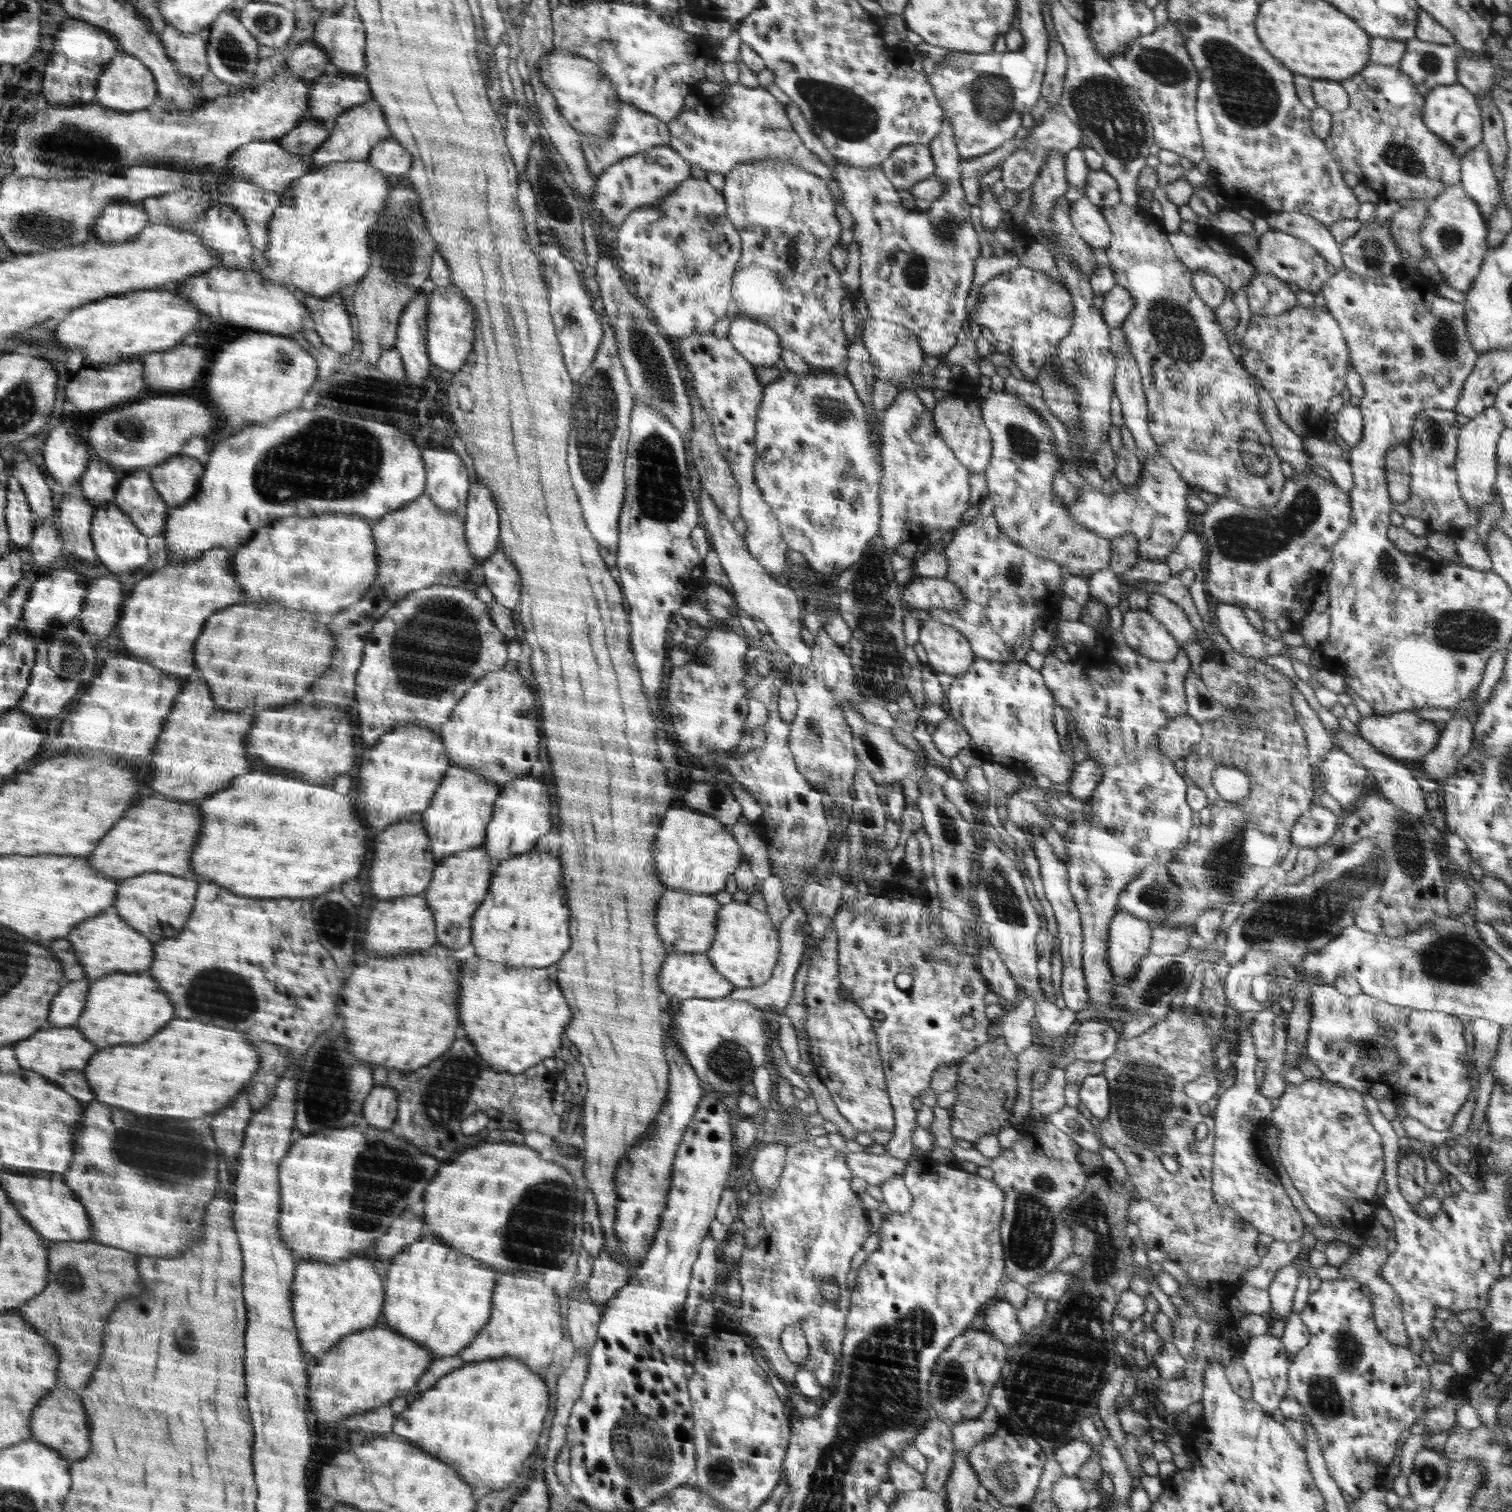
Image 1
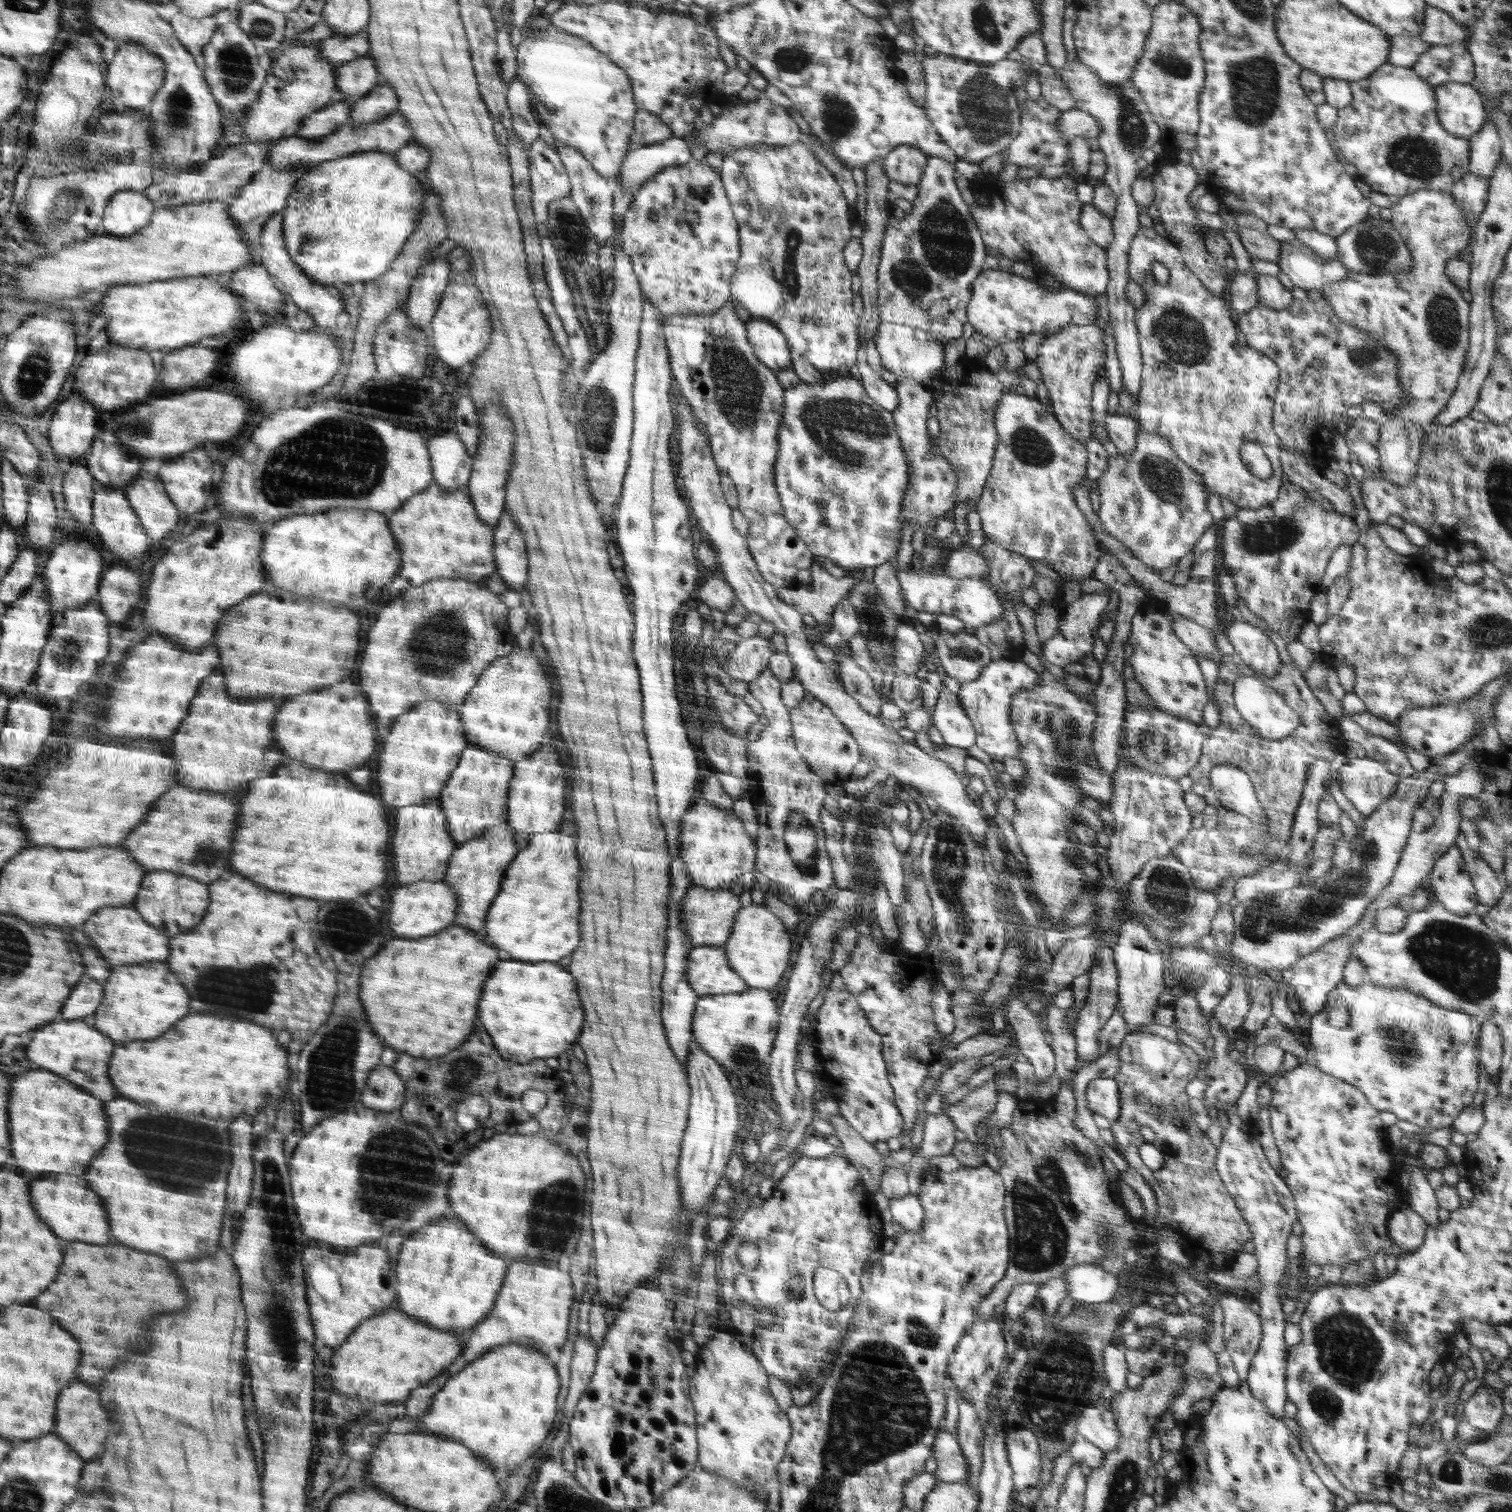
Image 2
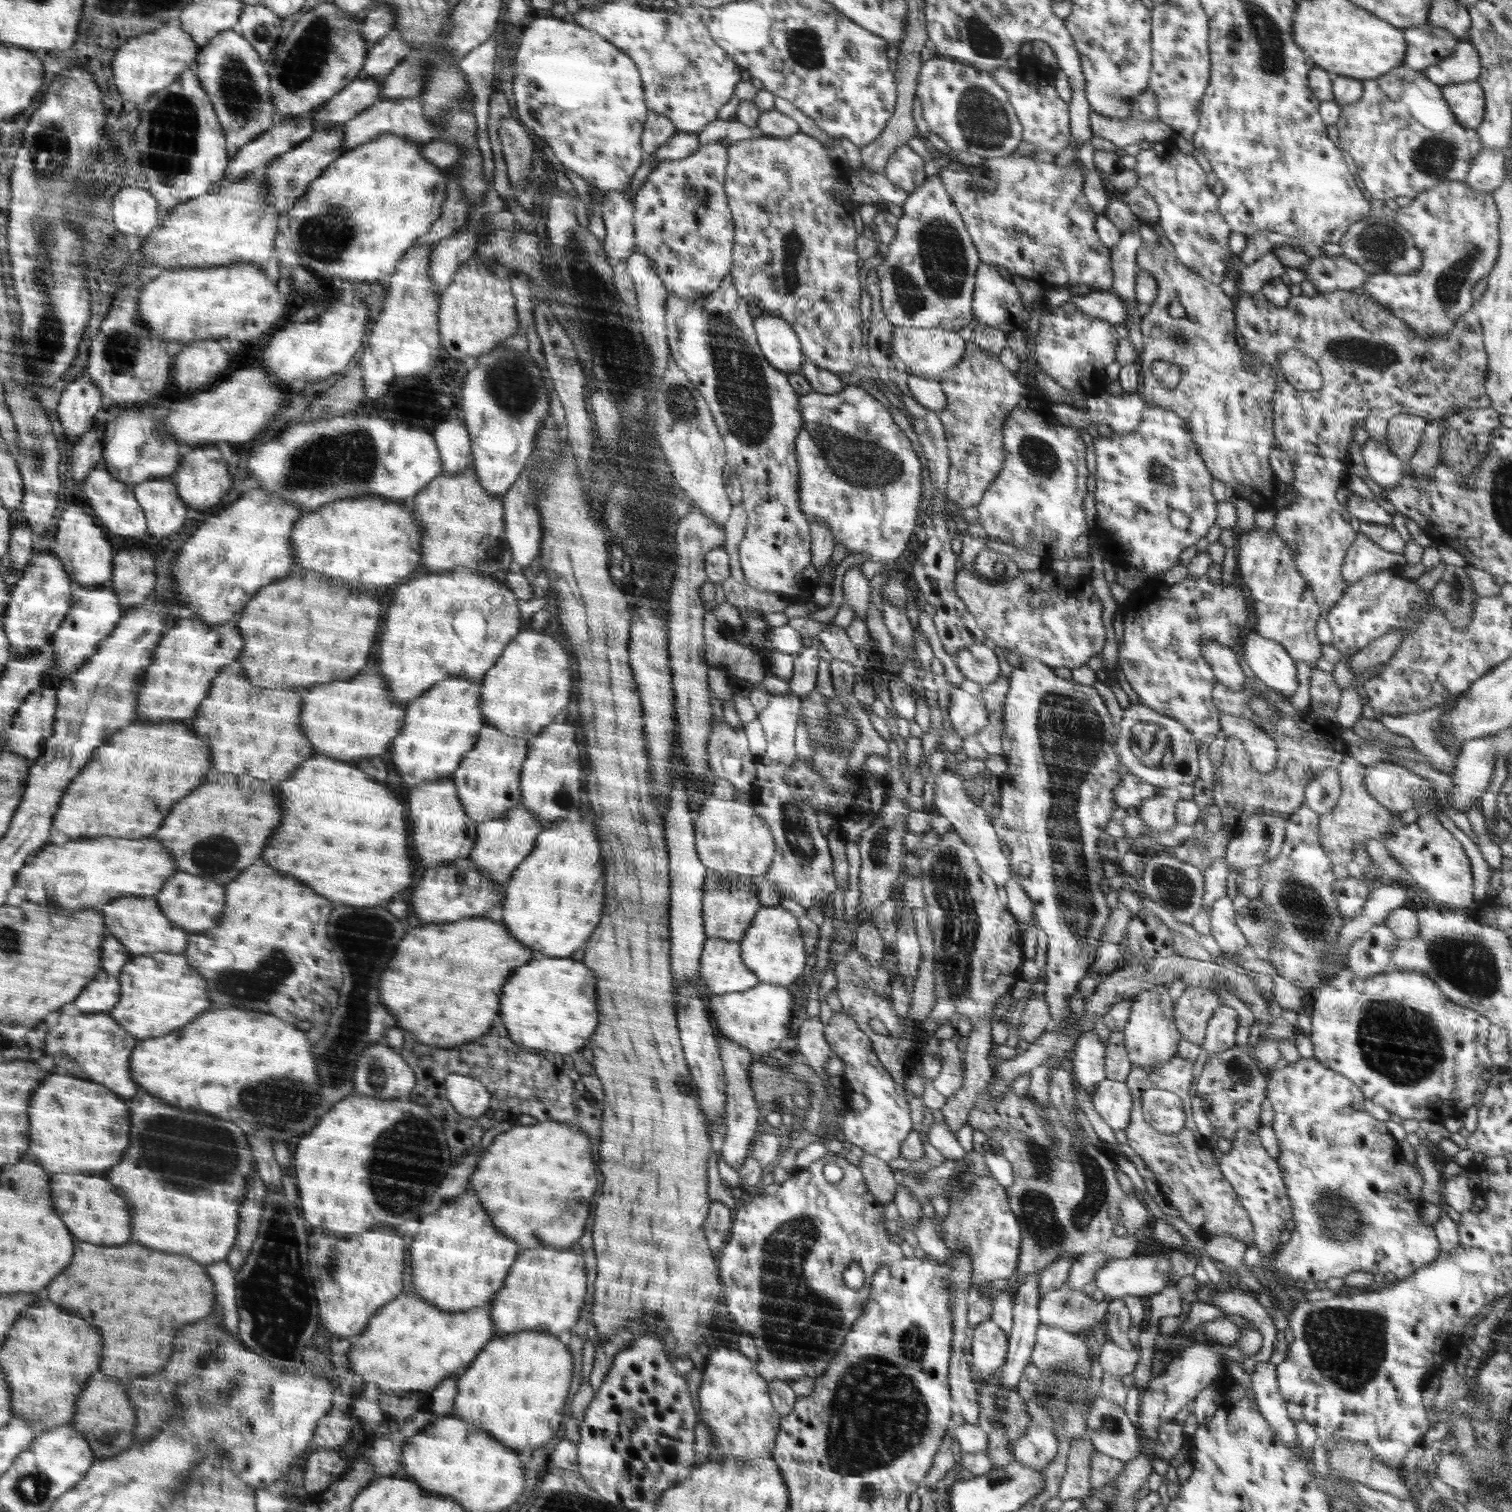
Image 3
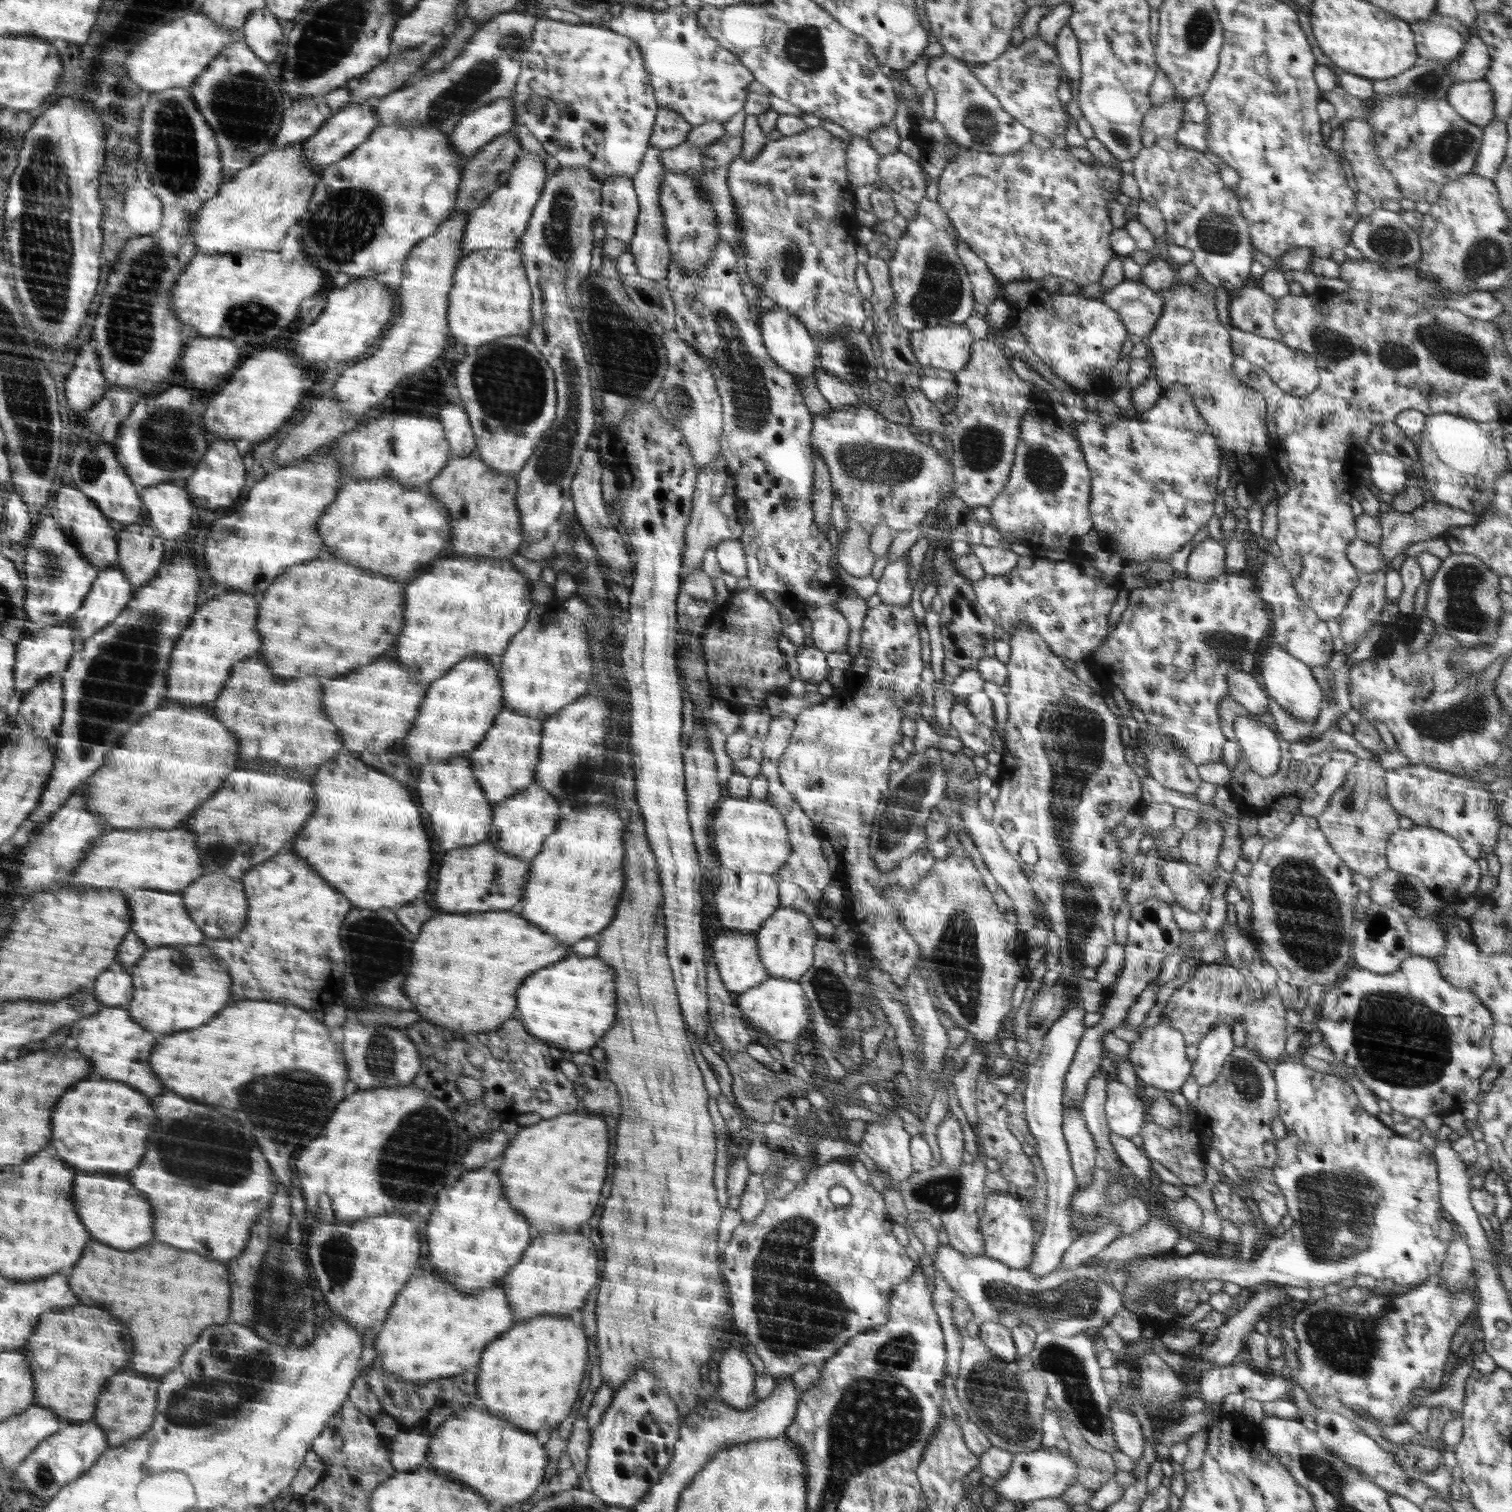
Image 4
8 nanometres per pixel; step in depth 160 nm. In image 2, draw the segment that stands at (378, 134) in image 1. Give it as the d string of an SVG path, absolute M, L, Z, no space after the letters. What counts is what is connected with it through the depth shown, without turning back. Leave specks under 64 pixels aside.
M380 82L364 98L358 99L351 106L348 121L361 124L380 122L397 108L397 96L393 86Z

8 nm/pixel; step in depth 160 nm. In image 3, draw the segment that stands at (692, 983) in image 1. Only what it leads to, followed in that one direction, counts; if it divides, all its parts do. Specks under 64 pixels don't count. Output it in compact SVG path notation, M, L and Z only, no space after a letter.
M708 938L704 943L700 957L699 980L708 987L710 995L726 993L742 993L754 989L759 984L758 977L752 973L750 967L740 958L740 943L721 938Z

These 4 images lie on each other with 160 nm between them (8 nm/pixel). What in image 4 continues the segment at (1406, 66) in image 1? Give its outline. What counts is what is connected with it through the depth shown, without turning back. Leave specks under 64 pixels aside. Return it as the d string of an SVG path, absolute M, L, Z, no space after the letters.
M1472 35L1460 56L1446 65L1446 72L1455 82L1468 82L1484 79L1493 59L1488 47L1478 36Z

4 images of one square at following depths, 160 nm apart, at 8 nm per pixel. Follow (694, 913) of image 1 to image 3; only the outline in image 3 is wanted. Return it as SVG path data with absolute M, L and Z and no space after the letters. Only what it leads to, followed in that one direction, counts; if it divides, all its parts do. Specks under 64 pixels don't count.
M707 871L703 886L703 925L707 938L721 938L739 942L743 934L752 926L756 914L763 908L757 897L759 879L738 877L732 874L716 874Z

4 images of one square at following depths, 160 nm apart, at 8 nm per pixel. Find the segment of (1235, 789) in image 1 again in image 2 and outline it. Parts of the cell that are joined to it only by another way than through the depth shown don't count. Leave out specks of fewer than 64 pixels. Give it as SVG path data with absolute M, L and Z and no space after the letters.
M1220 764L1210 772L1211 790L1219 803L1236 813L1244 814L1252 822L1267 822L1267 814L1257 799L1248 774L1228 764Z

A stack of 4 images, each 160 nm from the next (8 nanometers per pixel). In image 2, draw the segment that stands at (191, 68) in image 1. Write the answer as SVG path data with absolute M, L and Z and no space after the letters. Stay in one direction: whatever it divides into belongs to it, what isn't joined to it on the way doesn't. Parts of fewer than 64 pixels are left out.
M174 14L170 20L171 26L174 26L177 38L194 55L195 62L203 69L205 60L203 55L204 47L207 41L217 30L218 22L212 16L208 18L190 18L184 14Z

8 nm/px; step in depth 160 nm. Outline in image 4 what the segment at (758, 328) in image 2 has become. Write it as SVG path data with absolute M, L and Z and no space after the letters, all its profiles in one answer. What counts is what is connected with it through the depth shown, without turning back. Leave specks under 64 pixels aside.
M775 306L772 311L763 314L762 320L758 319L757 322L768 355L792 375L811 377L819 361L819 348L798 315L787 308Z

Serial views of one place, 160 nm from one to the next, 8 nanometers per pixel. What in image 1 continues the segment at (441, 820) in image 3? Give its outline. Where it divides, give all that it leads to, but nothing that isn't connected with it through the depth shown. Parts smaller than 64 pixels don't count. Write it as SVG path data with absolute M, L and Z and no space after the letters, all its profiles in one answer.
M420 813L396 826L376 835L376 850L372 850L372 864L368 870L368 884L374 900L390 900L401 896L414 896L430 888L437 867L435 855L431 853L432 842Z

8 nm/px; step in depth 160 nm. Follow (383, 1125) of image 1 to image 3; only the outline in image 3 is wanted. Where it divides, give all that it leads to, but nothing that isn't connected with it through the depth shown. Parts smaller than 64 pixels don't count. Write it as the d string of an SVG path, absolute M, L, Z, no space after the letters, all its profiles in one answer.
M376 1042L360 1055L360 1066L355 1070L355 1088L358 1095L380 1099L401 1099L411 1094L416 1082L414 1070L410 1063L394 1048L390 1050L388 1044Z

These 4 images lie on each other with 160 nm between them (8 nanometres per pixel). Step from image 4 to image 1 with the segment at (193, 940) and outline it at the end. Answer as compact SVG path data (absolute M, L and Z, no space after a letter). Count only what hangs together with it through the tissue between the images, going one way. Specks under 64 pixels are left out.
M108 908L100 914L80 923L67 934L77 961L84 968L85 979L91 984L112 973L136 973L147 971L154 962L154 946L147 935L136 930L118 913Z

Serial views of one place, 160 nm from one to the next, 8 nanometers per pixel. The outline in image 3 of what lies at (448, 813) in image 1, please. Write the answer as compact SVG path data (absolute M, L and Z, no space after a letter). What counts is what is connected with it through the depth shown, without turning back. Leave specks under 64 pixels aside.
M485 725L479 733L477 744L451 774L458 787L460 801L466 807L466 813L476 823L502 818L508 810L520 804L520 775L524 760L528 757L528 746L528 738L504 734L499 728Z

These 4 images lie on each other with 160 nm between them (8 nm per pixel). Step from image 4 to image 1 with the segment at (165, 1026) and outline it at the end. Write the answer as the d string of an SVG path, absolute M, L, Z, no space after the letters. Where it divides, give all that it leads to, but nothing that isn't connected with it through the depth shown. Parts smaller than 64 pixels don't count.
M149 972L112 973L90 984L84 1010L74 1026L100 1048L104 1048L104 1044L142 1044L164 1028L164 1024L176 1019L172 1004L166 991Z

